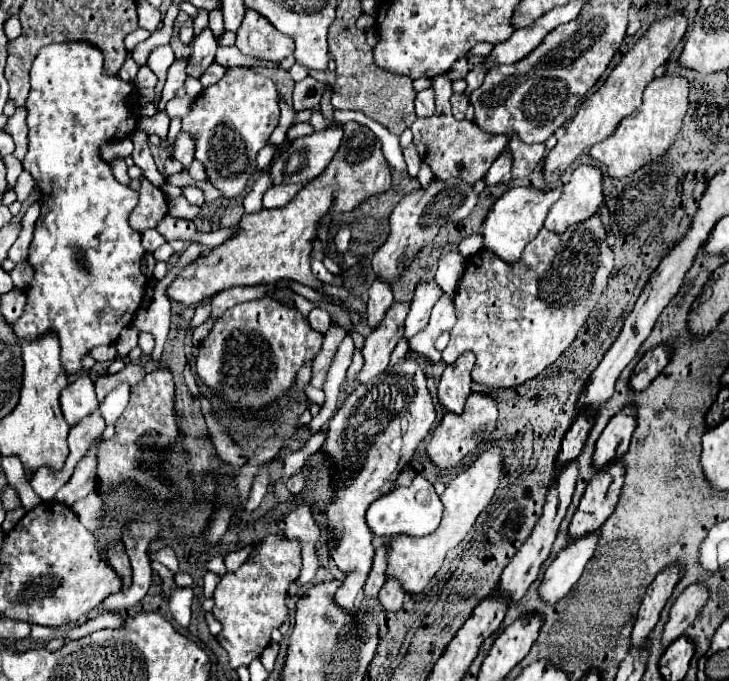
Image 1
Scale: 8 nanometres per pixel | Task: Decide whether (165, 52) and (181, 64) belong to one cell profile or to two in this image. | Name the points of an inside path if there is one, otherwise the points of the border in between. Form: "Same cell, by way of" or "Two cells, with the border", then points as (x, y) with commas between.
Two cells, with the border (160, 112), (158, 104), (162, 98), (166, 76), (176, 58)

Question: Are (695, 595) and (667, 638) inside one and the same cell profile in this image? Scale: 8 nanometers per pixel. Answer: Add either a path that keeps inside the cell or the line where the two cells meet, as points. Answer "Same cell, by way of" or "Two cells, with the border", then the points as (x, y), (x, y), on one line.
Same cell, by way of (670, 631)

